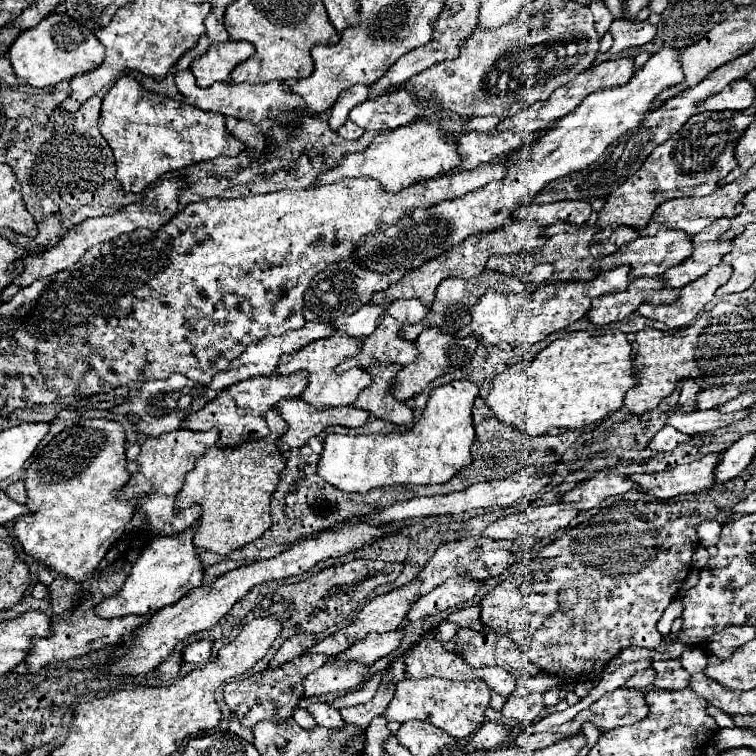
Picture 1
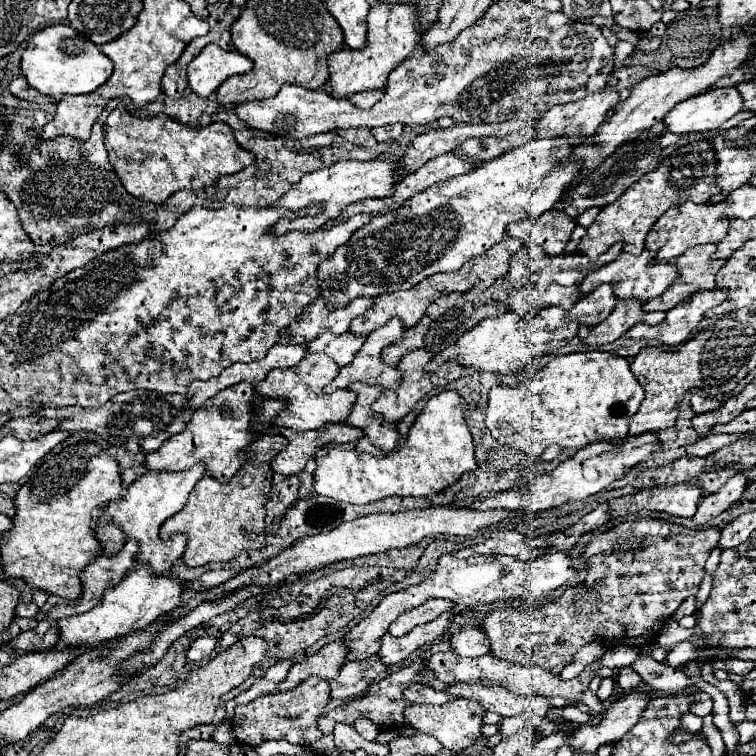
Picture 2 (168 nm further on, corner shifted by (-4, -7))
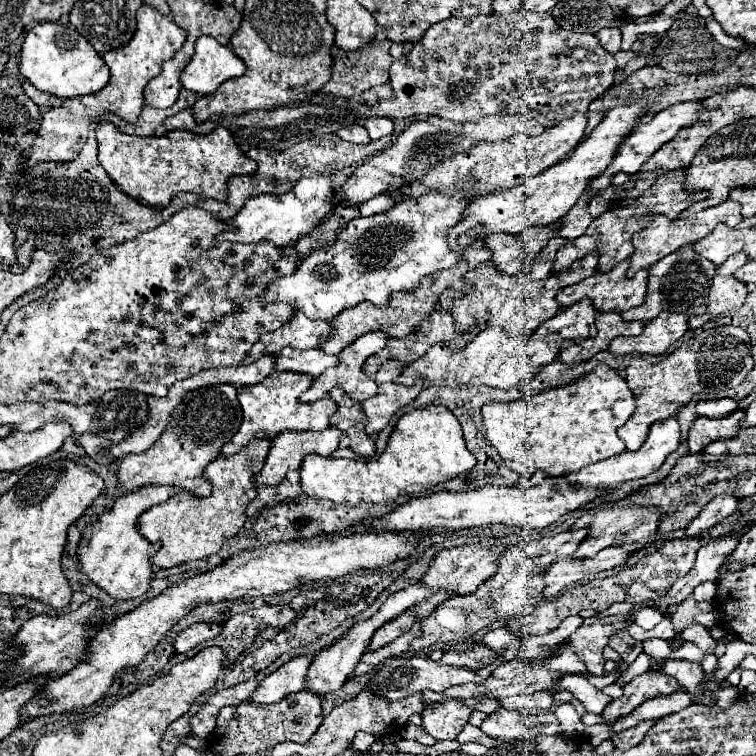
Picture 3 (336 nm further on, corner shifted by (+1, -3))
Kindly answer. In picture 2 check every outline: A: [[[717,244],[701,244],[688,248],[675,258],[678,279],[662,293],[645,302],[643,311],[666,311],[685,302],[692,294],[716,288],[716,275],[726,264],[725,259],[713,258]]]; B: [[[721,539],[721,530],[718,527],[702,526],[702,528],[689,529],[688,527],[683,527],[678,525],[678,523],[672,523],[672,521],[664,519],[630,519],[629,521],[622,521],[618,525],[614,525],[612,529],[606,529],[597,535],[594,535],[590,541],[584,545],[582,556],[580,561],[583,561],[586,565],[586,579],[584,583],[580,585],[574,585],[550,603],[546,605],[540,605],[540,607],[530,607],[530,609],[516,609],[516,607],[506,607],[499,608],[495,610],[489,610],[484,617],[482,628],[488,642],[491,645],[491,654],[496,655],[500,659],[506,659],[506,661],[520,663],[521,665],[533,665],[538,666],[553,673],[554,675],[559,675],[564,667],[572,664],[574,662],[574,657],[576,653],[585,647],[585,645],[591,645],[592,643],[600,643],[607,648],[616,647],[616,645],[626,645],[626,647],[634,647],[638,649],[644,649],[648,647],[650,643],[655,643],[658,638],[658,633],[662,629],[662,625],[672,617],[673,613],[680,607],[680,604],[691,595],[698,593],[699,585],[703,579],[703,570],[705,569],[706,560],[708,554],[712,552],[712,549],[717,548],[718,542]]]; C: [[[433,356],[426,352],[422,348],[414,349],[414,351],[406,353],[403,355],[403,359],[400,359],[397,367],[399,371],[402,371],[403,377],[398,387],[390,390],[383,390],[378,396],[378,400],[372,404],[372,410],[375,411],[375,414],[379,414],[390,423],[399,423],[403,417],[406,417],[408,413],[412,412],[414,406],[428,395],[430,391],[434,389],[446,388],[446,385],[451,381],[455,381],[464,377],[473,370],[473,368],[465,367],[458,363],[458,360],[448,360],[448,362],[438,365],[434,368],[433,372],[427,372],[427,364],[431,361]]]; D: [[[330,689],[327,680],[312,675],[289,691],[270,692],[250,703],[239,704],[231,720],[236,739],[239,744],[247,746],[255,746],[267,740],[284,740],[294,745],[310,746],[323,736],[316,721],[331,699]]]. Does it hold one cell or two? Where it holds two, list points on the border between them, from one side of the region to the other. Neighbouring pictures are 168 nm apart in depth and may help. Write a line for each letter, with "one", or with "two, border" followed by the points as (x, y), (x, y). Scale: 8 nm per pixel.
A: one
B: one
C: one
D: one

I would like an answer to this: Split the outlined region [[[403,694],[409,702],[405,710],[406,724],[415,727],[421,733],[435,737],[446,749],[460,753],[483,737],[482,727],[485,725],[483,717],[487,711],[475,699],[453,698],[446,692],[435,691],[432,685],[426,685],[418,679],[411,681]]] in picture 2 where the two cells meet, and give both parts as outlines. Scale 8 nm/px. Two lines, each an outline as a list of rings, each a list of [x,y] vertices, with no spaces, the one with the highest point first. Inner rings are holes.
[[[419,680],[411,681],[410,686],[403,692],[404,698],[408,700],[409,704],[422,703],[431,705],[443,705],[447,700],[453,699],[452,695],[446,692],[435,691],[433,686],[426,685]]]
[[[455,697],[447,700],[443,705],[409,704],[405,710],[405,721],[407,725],[415,727],[419,732],[438,739],[438,742],[446,749],[460,753],[470,747],[470,745],[474,745],[477,739],[483,737],[482,727],[485,725],[483,723],[485,713],[487,711],[475,699]]]

